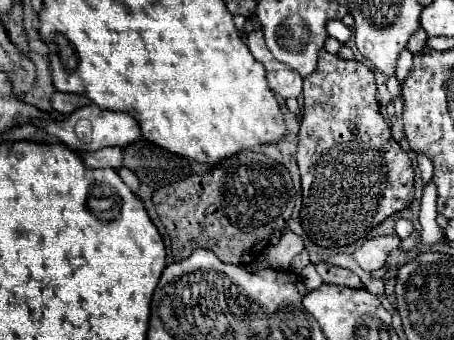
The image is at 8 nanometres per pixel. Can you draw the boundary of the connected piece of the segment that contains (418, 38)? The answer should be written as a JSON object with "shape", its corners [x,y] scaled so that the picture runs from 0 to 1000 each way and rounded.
{"shape":[[[925,85],[925,91],[916,91],[916,97],[907,103],[903,126],[899,126],[899,150],[903,150],[907,162],[925,156],[930,144],[938,144],[938,121],[943,121],[943,103],[938,103],[930,85]]]}

